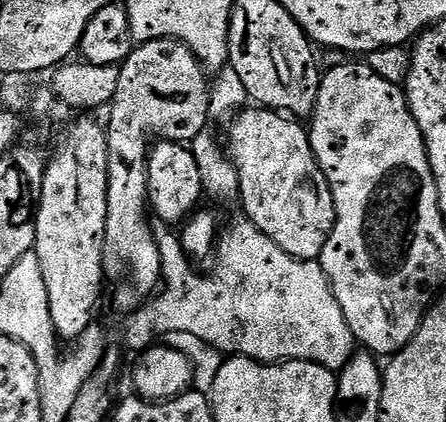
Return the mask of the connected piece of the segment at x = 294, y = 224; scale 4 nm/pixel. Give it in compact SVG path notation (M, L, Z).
M245 108L227 123L226 149L238 172L238 202L244 205L243 217L250 219L282 252L304 262L315 262L319 259L322 248L326 248L326 240L330 240L330 232L336 223L334 196L328 187L323 168L312 151L308 139L308 130L299 121L285 116L283 113L267 108Z

